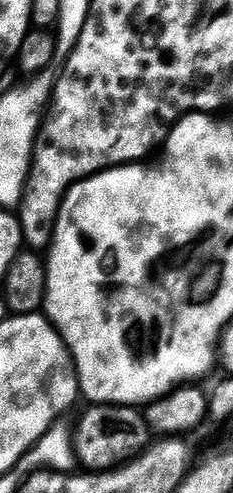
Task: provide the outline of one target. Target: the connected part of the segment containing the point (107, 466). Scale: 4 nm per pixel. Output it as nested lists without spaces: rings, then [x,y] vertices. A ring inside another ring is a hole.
[[[93,405],[78,421],[73,431],[73,453],[76,462],[89,473],[111,471],[141,454],[151,442],[151,432],[144,414],[133,405]]]

